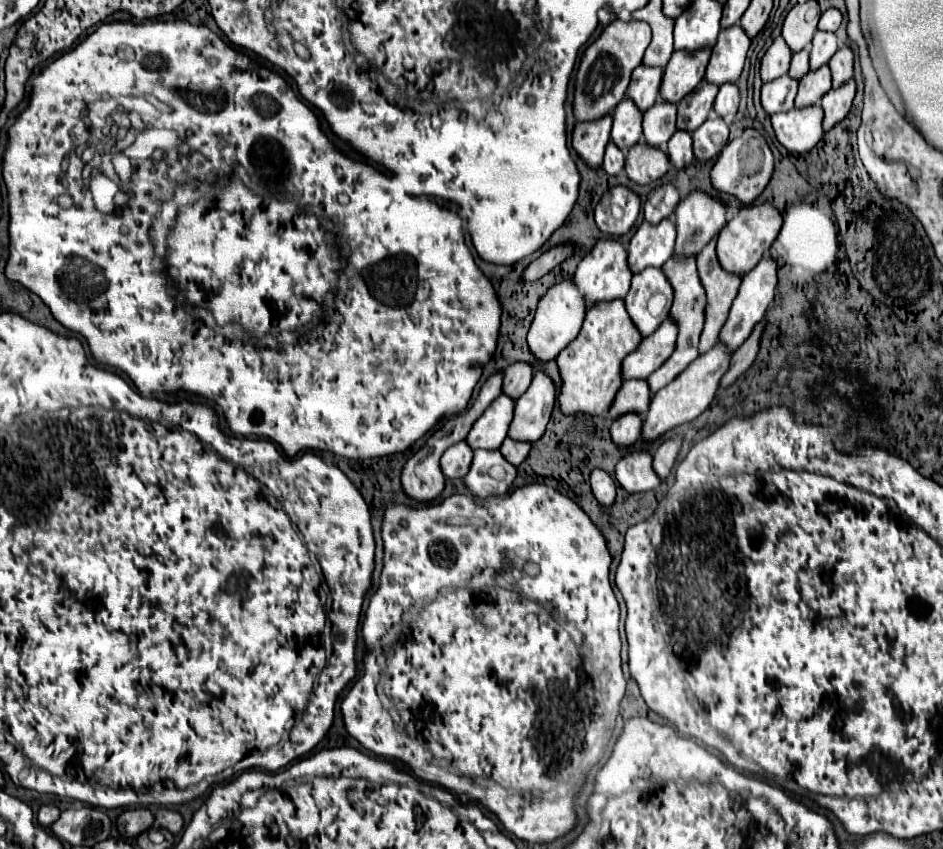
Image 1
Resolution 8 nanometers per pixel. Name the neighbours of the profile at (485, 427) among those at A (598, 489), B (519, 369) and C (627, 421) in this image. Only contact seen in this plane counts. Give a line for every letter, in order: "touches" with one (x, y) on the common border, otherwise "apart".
A: apart
B: touches (508, 395)
C: apart

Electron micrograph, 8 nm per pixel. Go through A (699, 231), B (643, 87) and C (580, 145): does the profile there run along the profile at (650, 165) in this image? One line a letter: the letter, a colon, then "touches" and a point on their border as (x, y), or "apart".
A: apart
B: apart
C: apart

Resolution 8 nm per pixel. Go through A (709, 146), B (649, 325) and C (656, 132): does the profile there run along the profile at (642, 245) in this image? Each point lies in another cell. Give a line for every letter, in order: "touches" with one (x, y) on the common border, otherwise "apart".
A: apart
B: touches (646, 268)
C: apart

